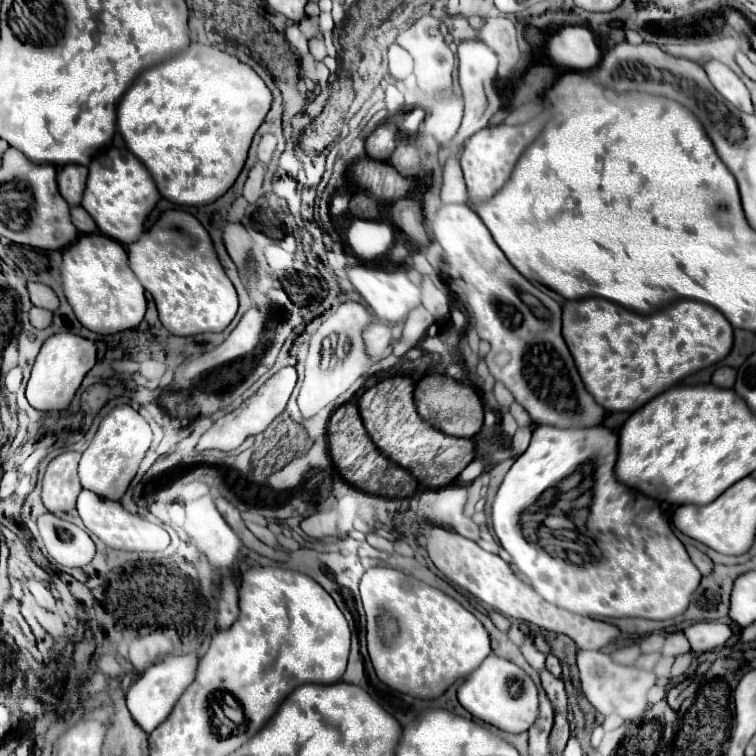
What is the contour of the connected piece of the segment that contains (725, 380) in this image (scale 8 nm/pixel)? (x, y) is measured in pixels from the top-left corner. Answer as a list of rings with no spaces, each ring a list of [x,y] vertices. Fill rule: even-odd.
[[[721,366],[713,372],[711,376],[711,384],[719,386],[719,388],[733,388],[735,384],[735,378],[737,378],[737,372],[735,368],[729,368],[729,366]]]

